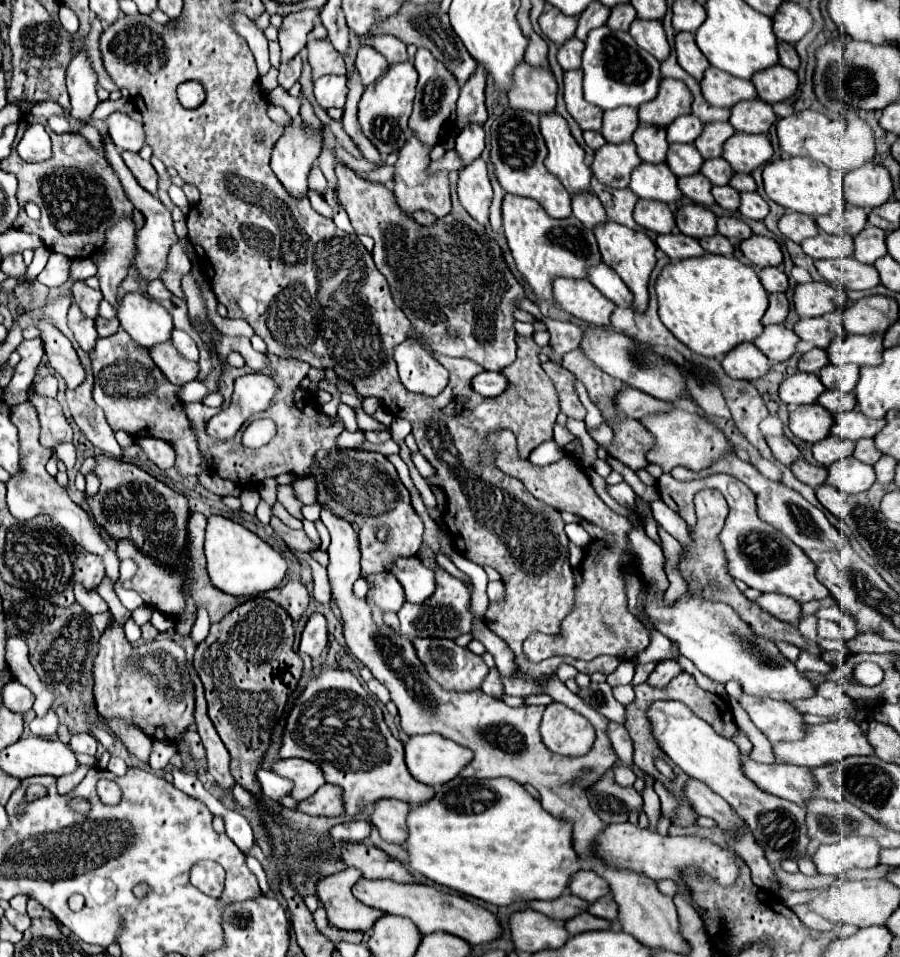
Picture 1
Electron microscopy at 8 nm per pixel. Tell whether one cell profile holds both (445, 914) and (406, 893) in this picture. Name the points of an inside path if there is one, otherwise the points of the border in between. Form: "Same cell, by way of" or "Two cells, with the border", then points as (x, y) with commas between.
Same cell, by way of (423, 914)

